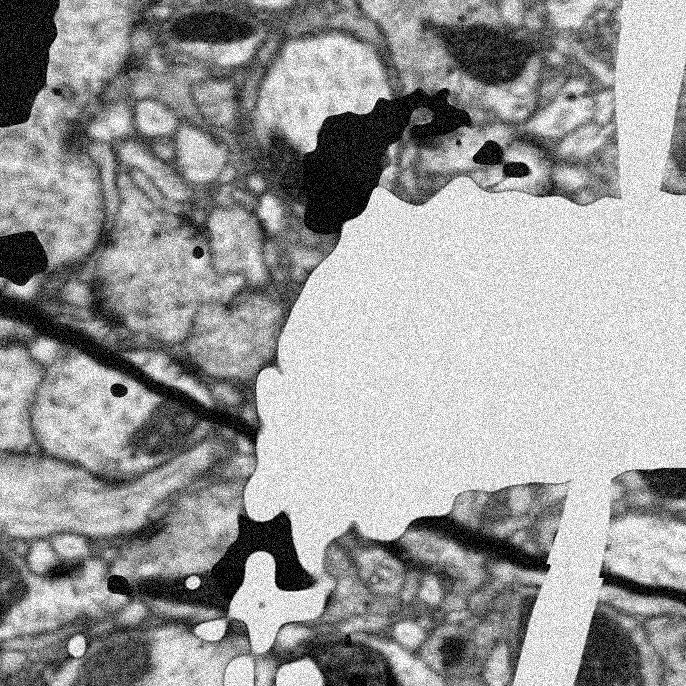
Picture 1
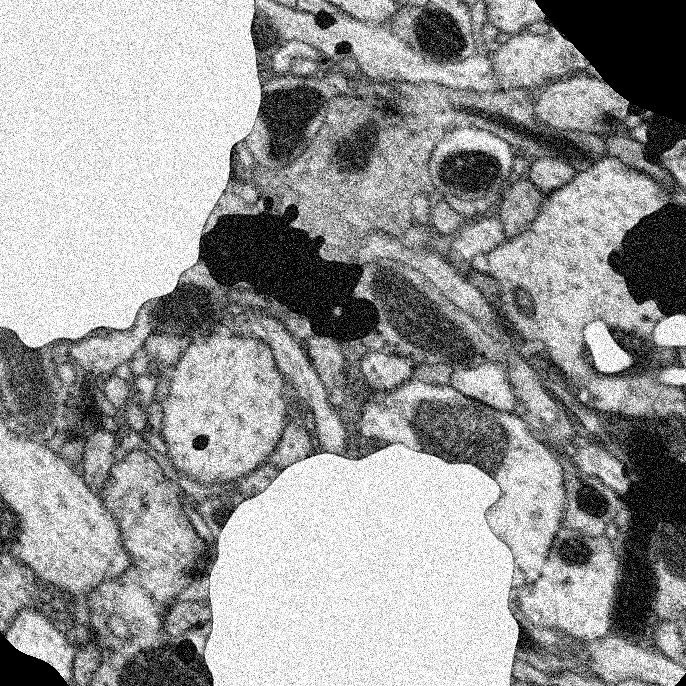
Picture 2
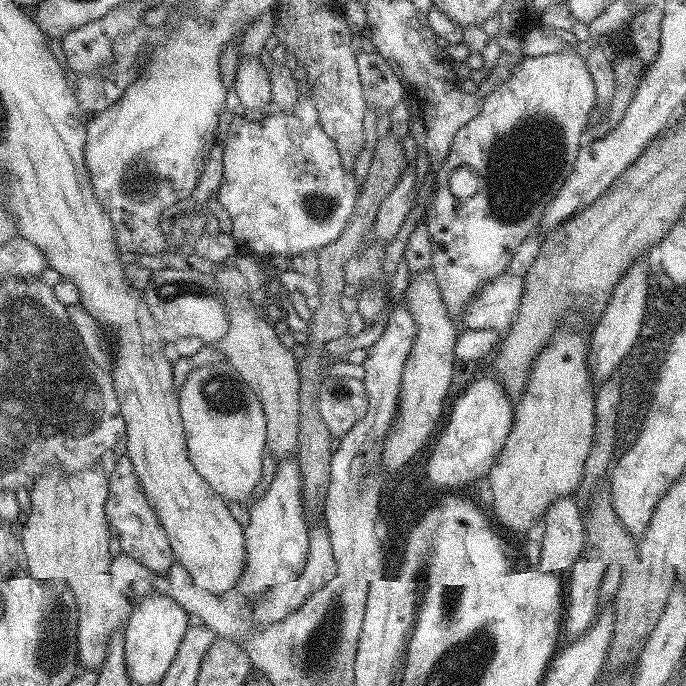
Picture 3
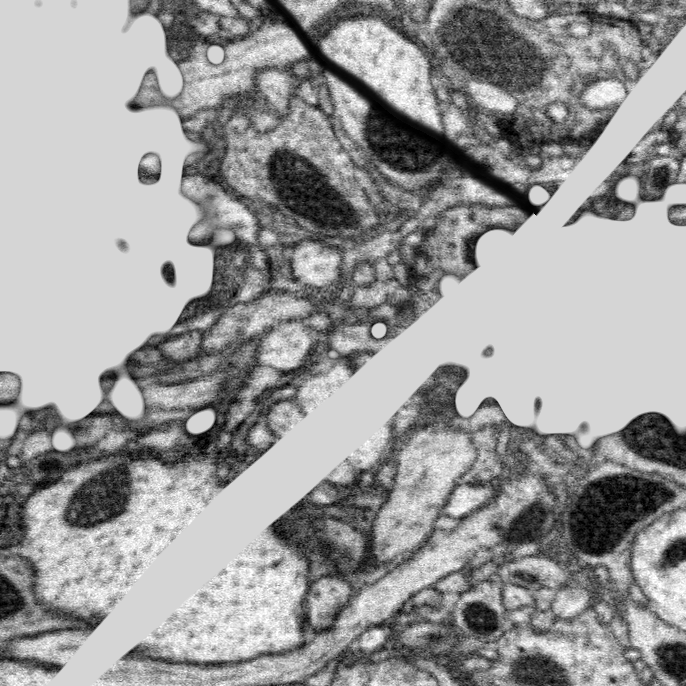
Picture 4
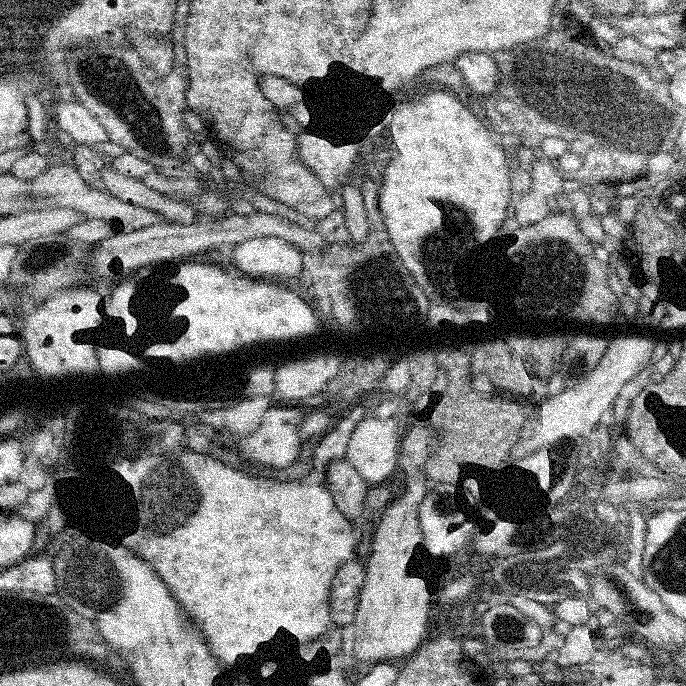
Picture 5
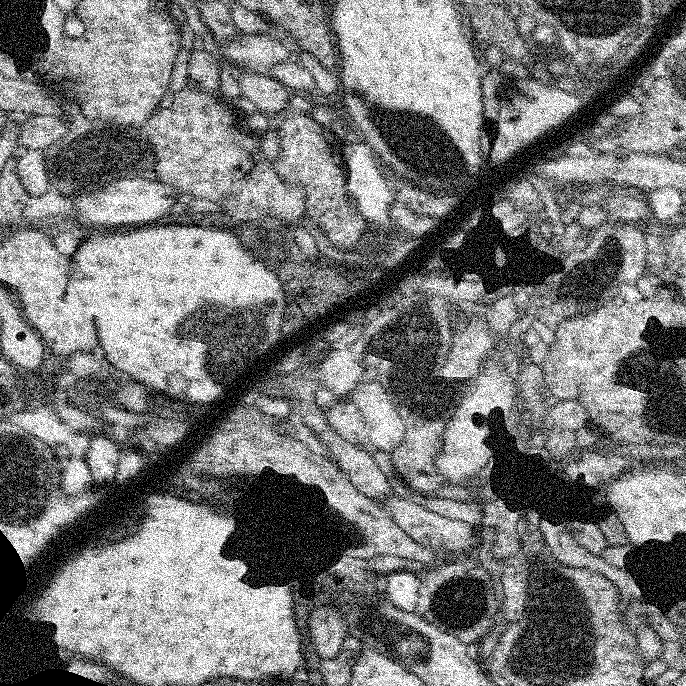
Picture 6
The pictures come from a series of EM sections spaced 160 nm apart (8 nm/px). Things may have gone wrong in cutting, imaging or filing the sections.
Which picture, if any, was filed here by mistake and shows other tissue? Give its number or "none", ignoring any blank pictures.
3

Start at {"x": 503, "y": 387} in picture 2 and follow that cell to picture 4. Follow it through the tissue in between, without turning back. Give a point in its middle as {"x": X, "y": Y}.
{"x": 287, "y": 346}

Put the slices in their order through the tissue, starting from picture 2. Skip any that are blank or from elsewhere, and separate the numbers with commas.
2, 5, 4, 6, 1

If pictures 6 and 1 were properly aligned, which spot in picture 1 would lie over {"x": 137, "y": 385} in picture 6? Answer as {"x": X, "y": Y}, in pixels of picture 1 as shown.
{"x": 78, "y": 470}

